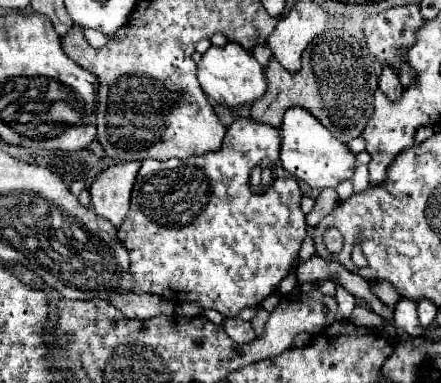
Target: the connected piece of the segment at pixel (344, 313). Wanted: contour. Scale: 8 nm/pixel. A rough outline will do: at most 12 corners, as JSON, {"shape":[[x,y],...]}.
{"shape":[[336,280],[338,318],[350,318],[356,298]]}

